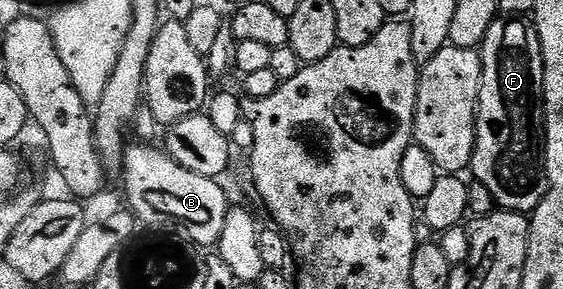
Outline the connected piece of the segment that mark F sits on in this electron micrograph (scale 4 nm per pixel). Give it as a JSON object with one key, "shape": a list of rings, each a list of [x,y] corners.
{"shape":[[[526,16],[496,17],[481,46],[483,82],[479,88],[479,108],[475,115],[475,150],[470,172],[478,184],[489,187],[500,210],[530,215],[547,193],[547,147],[543,107],[543,56],[534,20]]]}

